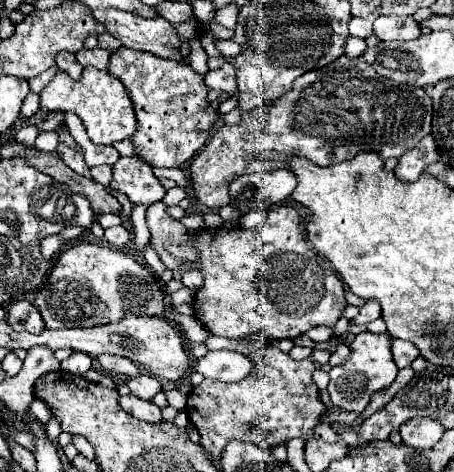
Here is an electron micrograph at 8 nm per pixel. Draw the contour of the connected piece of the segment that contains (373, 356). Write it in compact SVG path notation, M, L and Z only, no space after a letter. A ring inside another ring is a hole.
M361 332L355 336L355 340L351 344L349 358L329 372L331 374L331 382L329 382L331 402L345 410L363 408L369 404L369 398L373 392L387 388L391 384L391 380L397 376L397 370L399 368L395 366L393 356L391 356L391 334Z

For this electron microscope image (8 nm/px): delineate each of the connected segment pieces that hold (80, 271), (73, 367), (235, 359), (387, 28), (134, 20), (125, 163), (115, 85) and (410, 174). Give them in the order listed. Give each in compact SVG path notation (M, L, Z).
M87 242L75 244L59 256L47 282L35 294L35 304L45 320L45 326L53 330L73 328L73 326L89 328L97 324L111 324L111 322L121 320L125 316L125 310L131 310L133 314L145 314L145 316L161 316L165 312L163 292L159 292L153 272L149 272L129 254L123 254L119 250L111 250L105 246L97 246L97 244L87 244Z
M73 352L67 360L61 362L61 370L83 376L91 368L91 360L93 358L89 354L85 354L85 352Z
M217 350L217 352L207 352L203 358L197 362L197 372L203 374L205 378L215 378L221 382L239 382L245 378L253 368L253 362L233 350Z
M411 16L377 18L373 24L373 32L379 40L413 40L421 34L419 24Z
M93 10L95 18L99 22L105 22L107 30L117 38L121 40L123 46L127 48L133 48L133 50L143 50L143 52L153 52L157 54L159 58L169 58L169 60L175 60L175 62L183 62L187 64L187 58L181 54L181 38L177 34L177 28L167 22L165 18L143 18L143 16L135 16L131 12L123 12L123 10Z
M137 156L119 158L115 162L111 186L125 192L133 204L151 206L165 198L165 188L159 178L153 174L151 166Z
M85 68L79 80L71 80L67 74L57 72L55 78L41 92L41 110L71 110L75 112L85 128L89 138L95 144L113 144L129 138L137 130L137 118L131 100L127 98L127 90L119 78L109 74L107 70Z
M427 136L419 148L413 148L409 152L405 152L401 158L399 158L399 164L397 168L393 170L395 178L401 180L401 182L417 182L417 178L421 176L421 172L437 162L437 144L433 140L433 136Z

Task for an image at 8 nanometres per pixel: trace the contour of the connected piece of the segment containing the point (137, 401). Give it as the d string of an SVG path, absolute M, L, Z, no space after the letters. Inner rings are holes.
M127 394L127 396L121 396L119 400L121 408L125 412L129 412L131 416L139 418L139 420L145 420L145 422L161 422L161 408L155 406L153 402L145 402L133 394Z

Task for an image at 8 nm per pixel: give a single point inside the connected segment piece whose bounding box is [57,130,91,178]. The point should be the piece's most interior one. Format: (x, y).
(68, 148)

